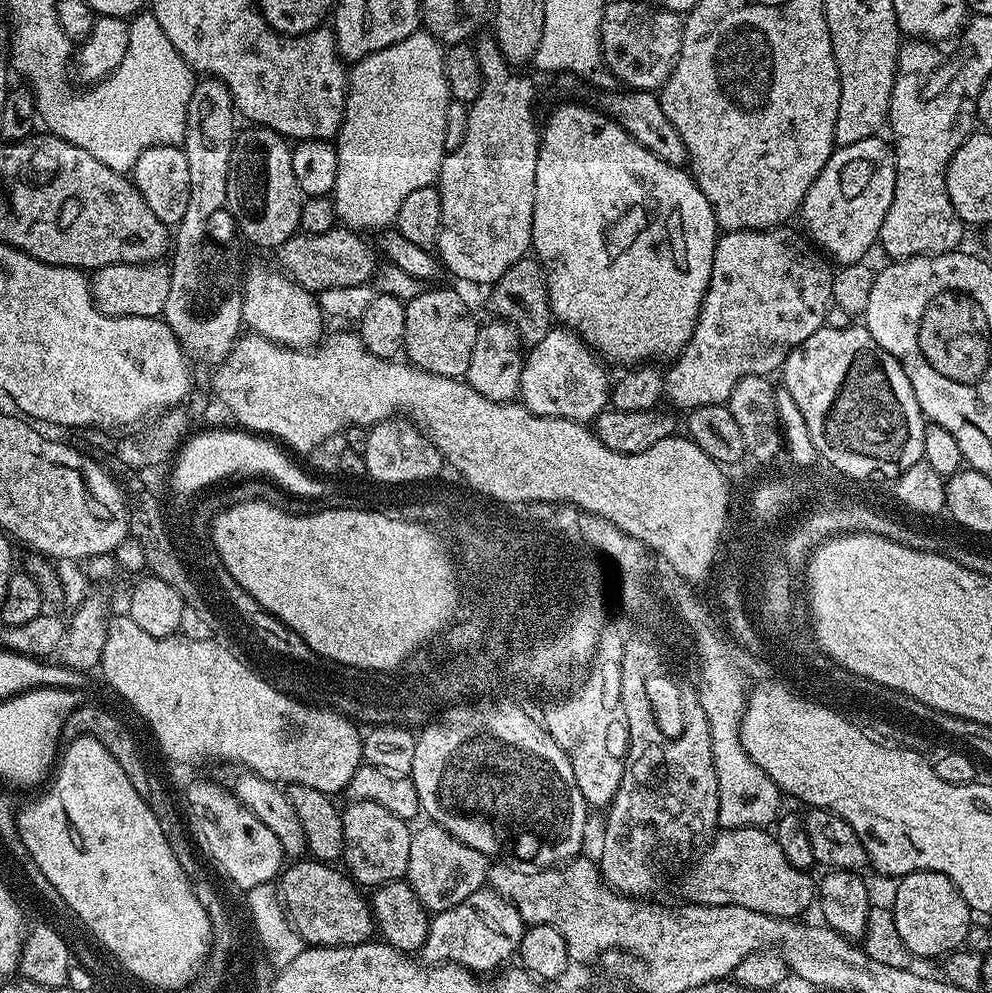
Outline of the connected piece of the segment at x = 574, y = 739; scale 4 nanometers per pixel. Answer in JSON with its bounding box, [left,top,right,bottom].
[542,632,628,809]

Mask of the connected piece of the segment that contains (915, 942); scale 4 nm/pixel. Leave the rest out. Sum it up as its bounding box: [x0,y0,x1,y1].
[890,872,974,958]

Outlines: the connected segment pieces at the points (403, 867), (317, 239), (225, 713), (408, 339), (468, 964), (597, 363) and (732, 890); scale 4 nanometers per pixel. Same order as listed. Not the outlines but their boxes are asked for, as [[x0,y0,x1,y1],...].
[[340,800,413,886],[275,226,377,294],[99,614,364,794],[402,288,478,380],[418,886,525,973],[519,326,610,422],[687,828,818,918]]

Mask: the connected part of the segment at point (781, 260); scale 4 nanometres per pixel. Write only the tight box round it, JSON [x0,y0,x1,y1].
[663,226,833,410]

